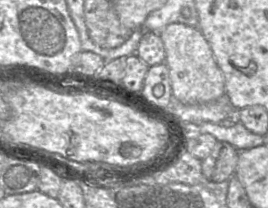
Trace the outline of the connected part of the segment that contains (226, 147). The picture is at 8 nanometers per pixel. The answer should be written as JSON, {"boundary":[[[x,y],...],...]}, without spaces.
{"boundary":[[[217,142],[208,157],[201,161],[202,173],[210,181],[224,182],[235,175],[239,151],[227,142]]]}

